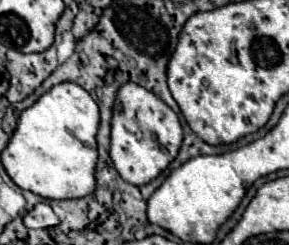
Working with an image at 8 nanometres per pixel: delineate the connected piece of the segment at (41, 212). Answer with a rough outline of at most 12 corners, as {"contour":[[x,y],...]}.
{"contour":[[48,203],[24,215],[32,229],[56,227],[60,219]]}

